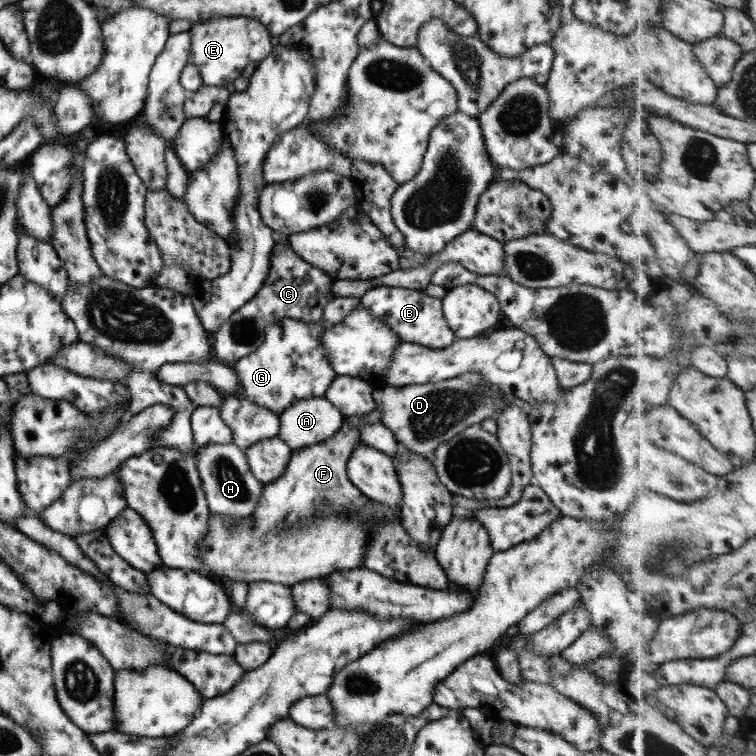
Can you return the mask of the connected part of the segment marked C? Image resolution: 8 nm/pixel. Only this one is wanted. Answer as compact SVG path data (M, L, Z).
M282 239L272 248L270 272L256 296L243 304L232 316L220 325L214 336L214 356L220 362L234 363L249 356L263 342L264 322L276 322L278 318L293 318L312 323L324 316L324 305L336 298L332 291L334 280L319 268L314 268L302 260L292 250L286 239Z

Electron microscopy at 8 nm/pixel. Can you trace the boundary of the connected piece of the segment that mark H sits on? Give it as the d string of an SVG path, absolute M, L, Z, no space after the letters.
M234 443L200 446L196 452L196 467L212 515L229 517L236 522L236 519L244 519L253 514L265 485L252 474L243 449Z

